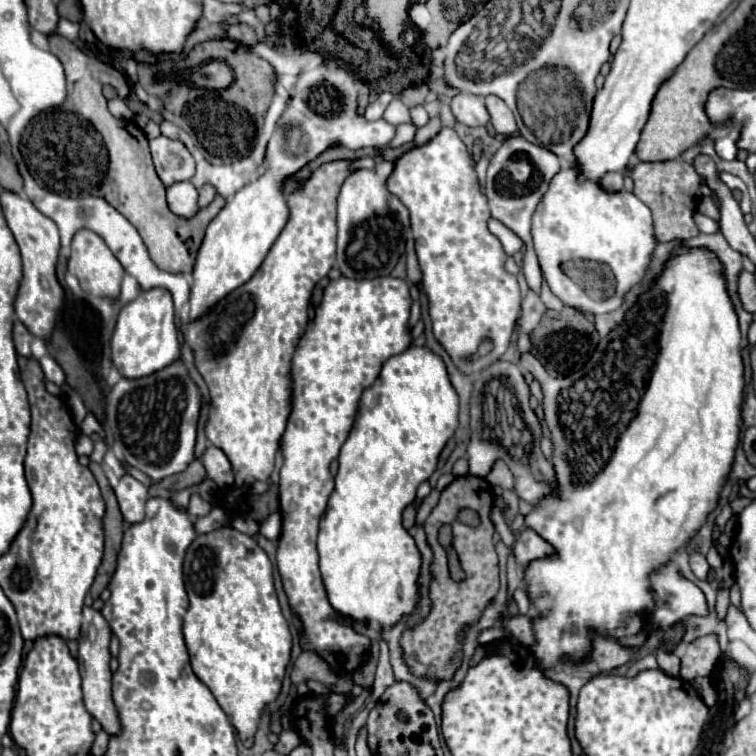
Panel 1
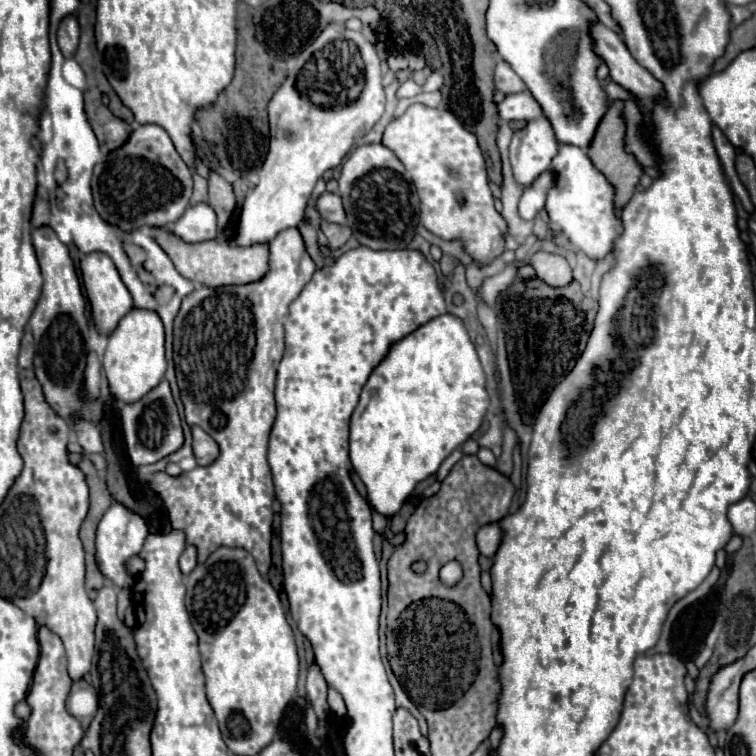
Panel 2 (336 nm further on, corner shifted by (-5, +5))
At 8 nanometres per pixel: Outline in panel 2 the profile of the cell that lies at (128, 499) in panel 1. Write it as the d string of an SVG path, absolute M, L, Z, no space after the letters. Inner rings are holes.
M114 502L108 508L108 512L102 516L102 520L98 524L98 532L96 532L96 562L100 564L100 572L104 572L104 578L108 578L108 582L112 582L118 588L132 586L130 574L126 572L126 562L140 552L146 536L148 536L148 528L138 514L130 512L128 508L124 508L118 502Z

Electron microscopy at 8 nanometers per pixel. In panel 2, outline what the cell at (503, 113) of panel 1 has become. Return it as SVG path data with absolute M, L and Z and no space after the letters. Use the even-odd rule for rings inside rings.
M502 58L496 62L494 82L496 82L496 88L502 90L504 94L516 94L516 92L526 90L520 76L516 76L516 72L512 72L510 64L506 60L502 60Z

